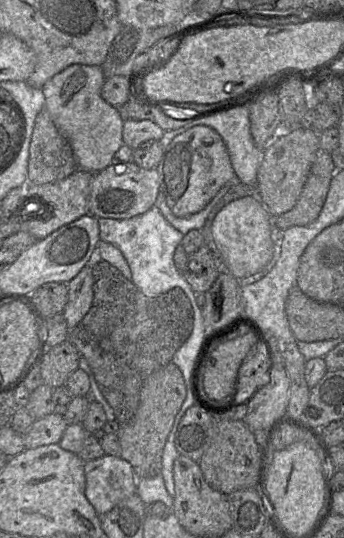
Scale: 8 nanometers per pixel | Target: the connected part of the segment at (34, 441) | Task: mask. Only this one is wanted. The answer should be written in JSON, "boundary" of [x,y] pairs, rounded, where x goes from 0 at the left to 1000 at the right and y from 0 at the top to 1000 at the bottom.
{"boundary":[[[160,766],[105,779],[70,807],[76,835],[169,823],[195,794],[186,773]]]}

